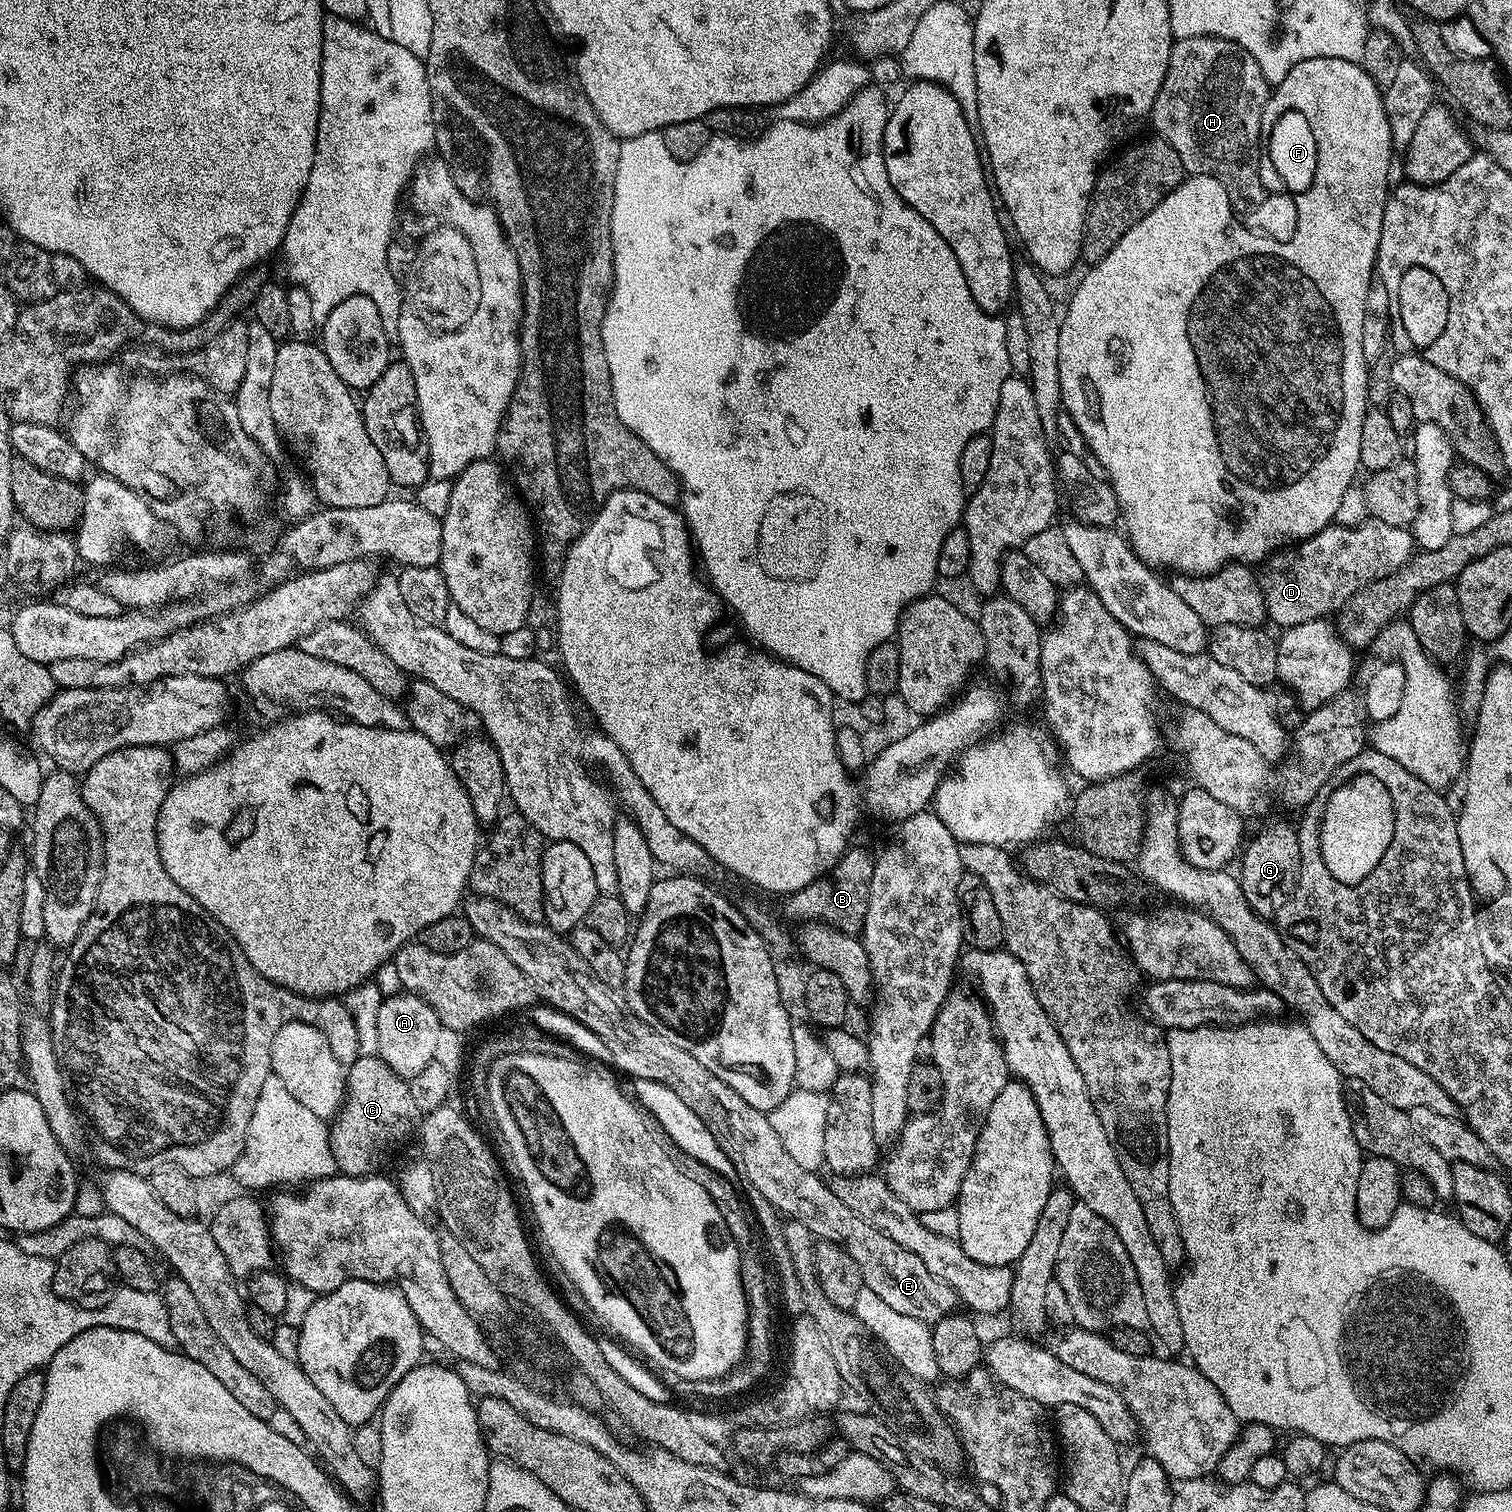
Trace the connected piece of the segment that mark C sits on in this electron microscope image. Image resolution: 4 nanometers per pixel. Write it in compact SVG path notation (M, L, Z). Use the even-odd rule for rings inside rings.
M377 1055L360 1056L347 1067L345 1100L329 1125L331 1154L337 1171L346 1176L377 1173L388 1150L419 1131L423 1112L405 1077L394 1074Z

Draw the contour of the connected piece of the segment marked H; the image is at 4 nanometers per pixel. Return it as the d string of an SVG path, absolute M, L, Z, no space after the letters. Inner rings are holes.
M1195 36L1194 38L1186 38L1185 40L1176 40L1173 43L1172 53L1170 54L1170 66L1166 70L1166 78L1158 90L1158 98L1154 98L1154 106L1150 113L1150 121L1152 120L1153 126L1156 127L1155 135L1159 139L1166 141L1175 150L1188 176L1213 176L1222 182L1222 186L1230 198L1232 211L1236 213L1237 220L1252 220L1255 217L1255 212L1259 208L1263 209L1265 207L1264 199L1270 190L1269 185L1264 184L1260 177L1260 137L1266 123L1264 107L1266 106L1269 95L1270 85L1267 78L1262 74L1258 62L1254 62L1254 58L1245 48L1229 40L1223 40L1220 36Z

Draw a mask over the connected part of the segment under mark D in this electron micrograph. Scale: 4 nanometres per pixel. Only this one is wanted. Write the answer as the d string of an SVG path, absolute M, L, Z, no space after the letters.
M1366 519L1360 524L1347 528L1345 524L1331 523L1318 534L1293 544L1287 548L1273 552L1263 561L1258 572L1260 589L1266 602L1268 620L1277 624L1277 629L1293 628L1302 622L1310 622L1321 618L1331 617L1340 611L1340 607L1370 582L1378 582L1397 570L1412 559L1414 555L1414 541L1408 528L1390 526L1386 522Z

